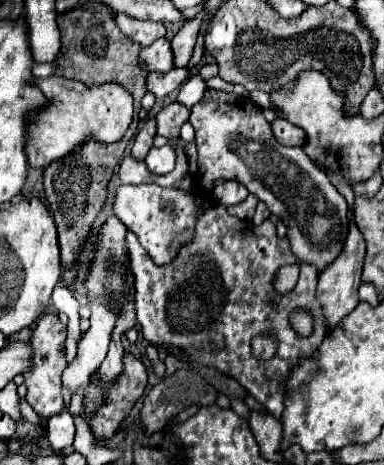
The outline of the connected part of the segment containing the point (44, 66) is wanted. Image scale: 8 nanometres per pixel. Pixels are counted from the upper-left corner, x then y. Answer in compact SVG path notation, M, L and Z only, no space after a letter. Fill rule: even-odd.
M35 63L31 70L36 78L47 78L55 74L56 68L55 63Z

